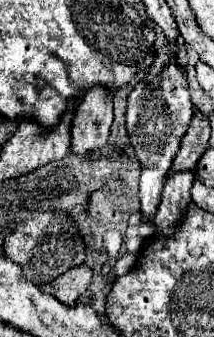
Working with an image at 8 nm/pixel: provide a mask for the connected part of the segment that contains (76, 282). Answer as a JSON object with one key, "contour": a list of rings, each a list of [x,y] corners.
{"contour":[[[82,263],[82,265],[76,265],[70,271],[66,271],[52,283],[40,285],[40,289],[54,295],[56,299],[60,299],[66,305],[74,305],[76,299],[88,289],[90,279],[92,279],[92,269],[86,263]]]}

